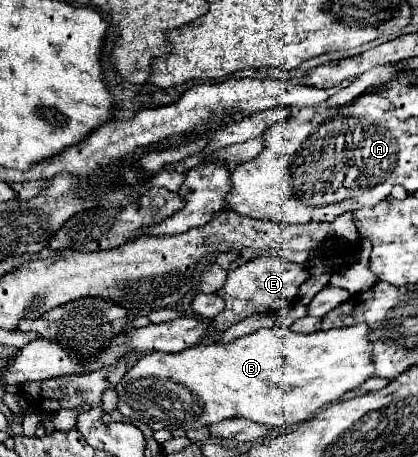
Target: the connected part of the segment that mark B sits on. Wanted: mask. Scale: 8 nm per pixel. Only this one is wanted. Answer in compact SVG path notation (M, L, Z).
M358 323L344 329L328 329L314 333L294 333L284 327L258 329L230 343L202 343L180 353L152 351L142 355L134 367L116 385L118 411L124 417L146 421L152 431L158 429L200 429L212 423L244 417L266 427L290 427L306 421L324 405L338 401L342 393L354 389L372 377L372 343L368 341L368 325Z

